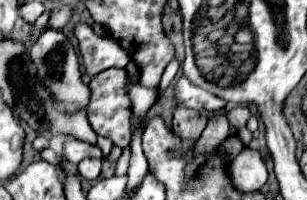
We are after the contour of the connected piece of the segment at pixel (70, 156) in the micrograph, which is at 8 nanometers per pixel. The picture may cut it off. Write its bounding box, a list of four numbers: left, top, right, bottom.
[64,138,104,164]

